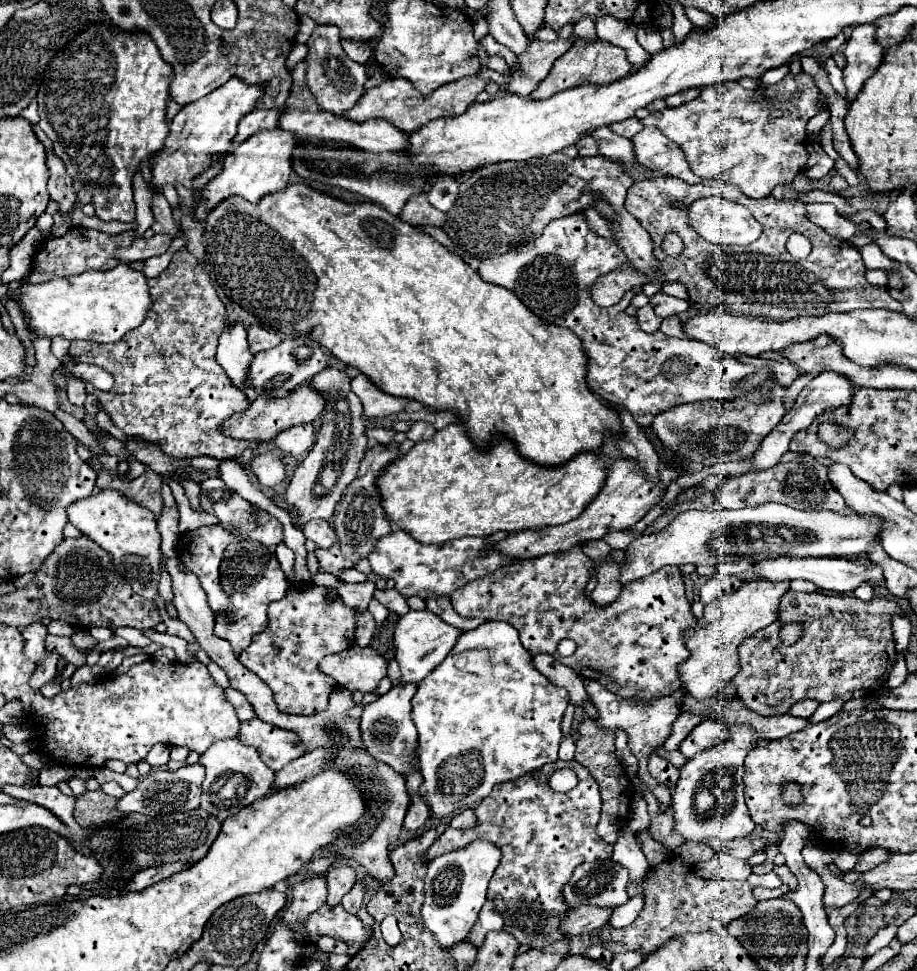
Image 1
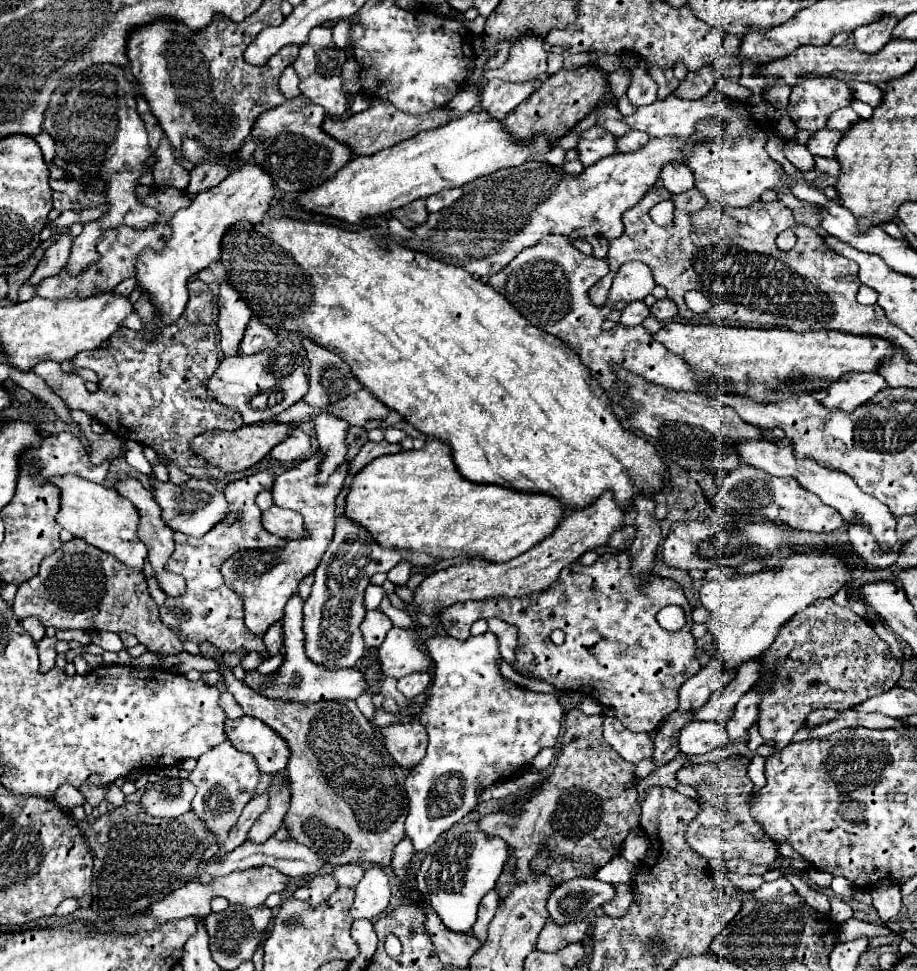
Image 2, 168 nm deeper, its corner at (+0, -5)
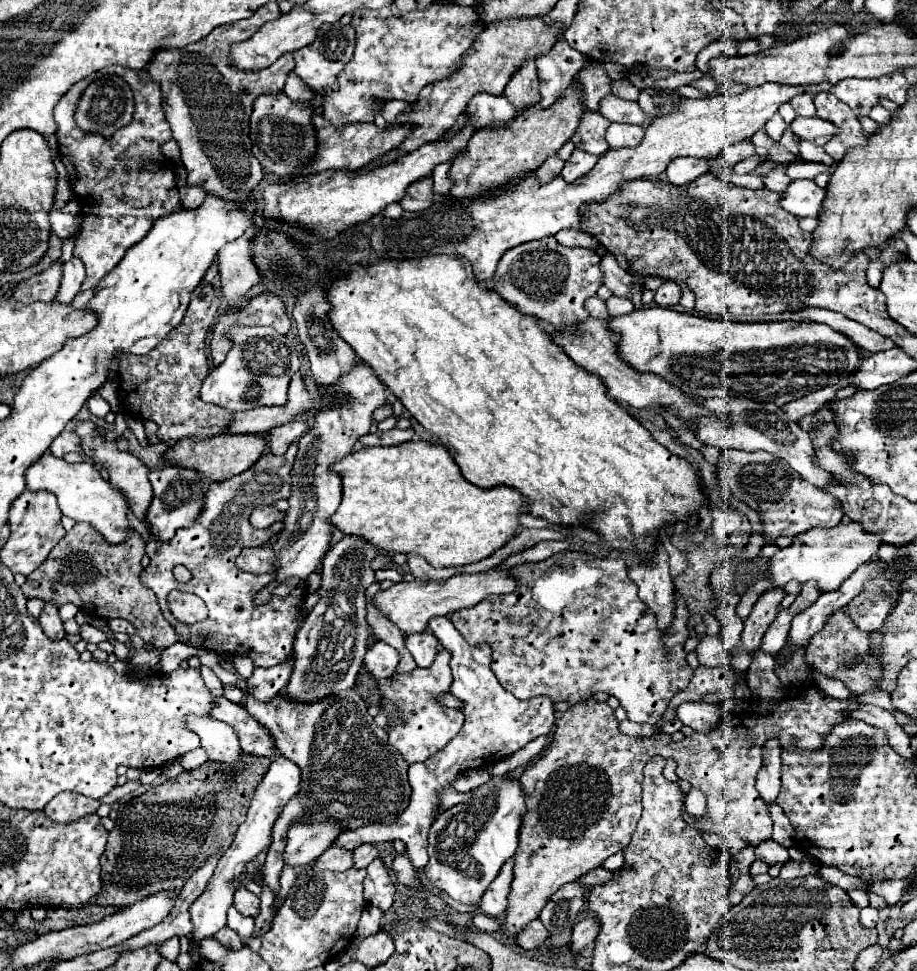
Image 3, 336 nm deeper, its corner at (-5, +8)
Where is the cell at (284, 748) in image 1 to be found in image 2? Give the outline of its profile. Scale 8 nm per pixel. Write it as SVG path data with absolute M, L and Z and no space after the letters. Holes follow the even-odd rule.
M247 715L235 721L227 719L227 737L233 747L257 757L261 773L277 775L289 763L291 751L287 741L259 719Z

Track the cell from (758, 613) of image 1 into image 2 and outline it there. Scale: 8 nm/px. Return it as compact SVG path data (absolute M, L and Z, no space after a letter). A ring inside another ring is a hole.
M795 553L779 565L753 575L707 581L699 591L699 599L711 615L707 629L712 636L715 656L727 669L737 669L759 657L775 641L781 625L797 611L803 611L821 597L833 597L849 581L851 573L841 561L819 553Z

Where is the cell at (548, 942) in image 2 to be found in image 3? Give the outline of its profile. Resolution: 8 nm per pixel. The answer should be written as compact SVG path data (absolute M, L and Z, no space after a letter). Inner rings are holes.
M532 920L526 930L522 930L522 934L518 934L518 940L516 944L522 948L522 950L534 950L538 948L540 944L544 944L548 938L546 934L546 928L542 926L540 920Z

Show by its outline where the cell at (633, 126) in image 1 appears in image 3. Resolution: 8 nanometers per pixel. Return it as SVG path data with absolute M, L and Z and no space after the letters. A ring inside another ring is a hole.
M588 64L586 68L582 68L576 76L576 80L580 82L580 92L582 92L582 100L584 106L588 110L598 110L598 102L610 94L610 76L606 74L604 64Z

